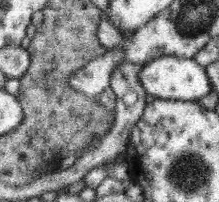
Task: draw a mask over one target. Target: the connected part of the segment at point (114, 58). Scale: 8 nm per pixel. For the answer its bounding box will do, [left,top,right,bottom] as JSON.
[69,47,125,98]

